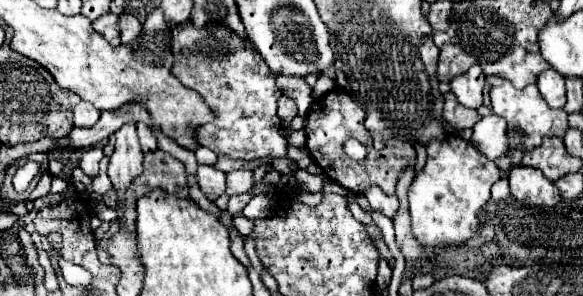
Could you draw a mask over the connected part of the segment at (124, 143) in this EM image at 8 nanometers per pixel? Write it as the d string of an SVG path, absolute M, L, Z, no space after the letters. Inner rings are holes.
M124 124L114 136L116 136L116 150L110 156L108 176L118 194L118 204L122 204L126 198L128 186L144 170L144 166L142 166L144 152L140 148L134 124Z

